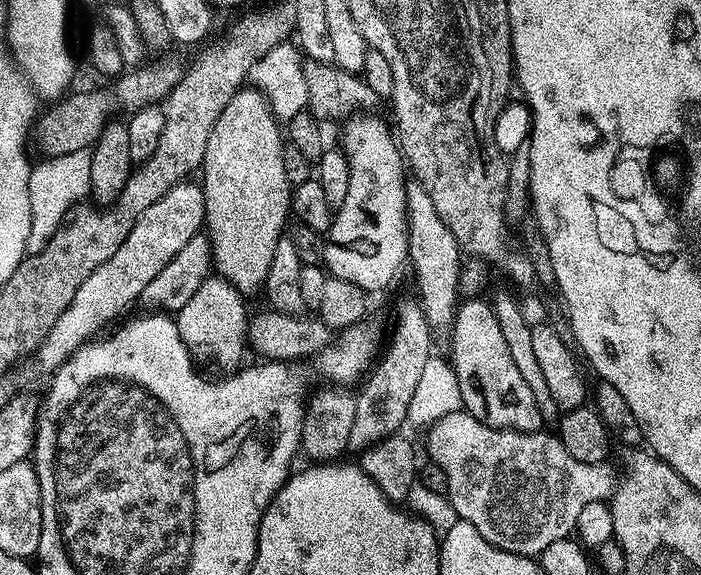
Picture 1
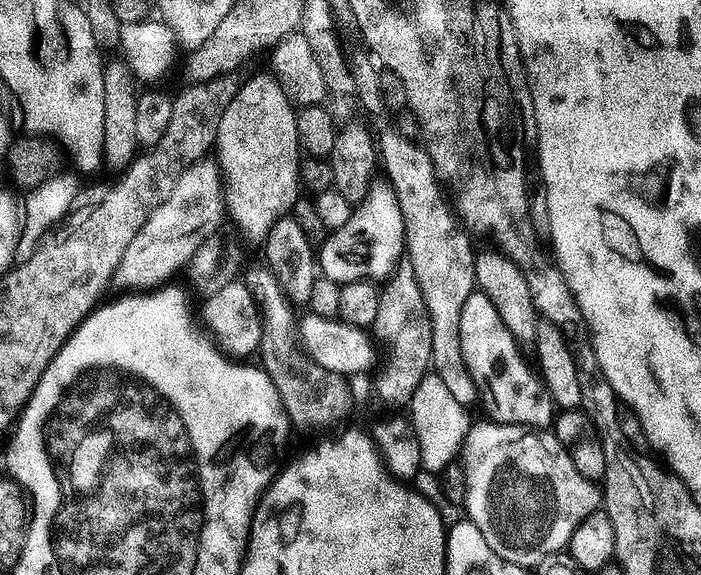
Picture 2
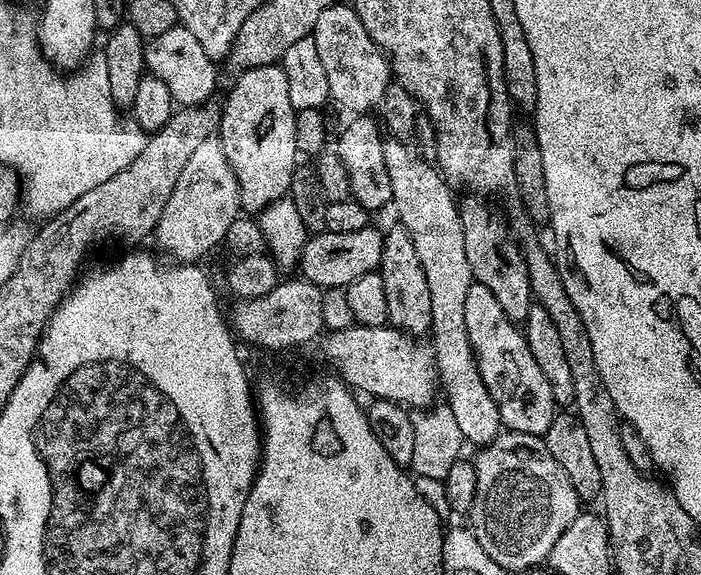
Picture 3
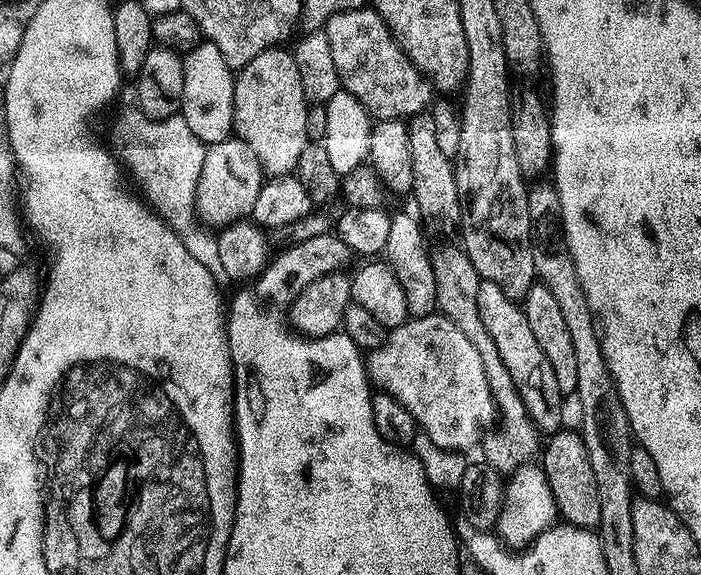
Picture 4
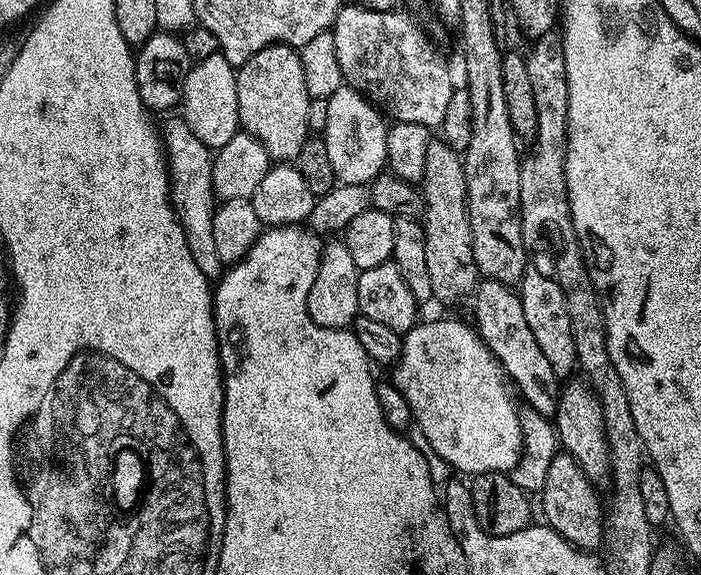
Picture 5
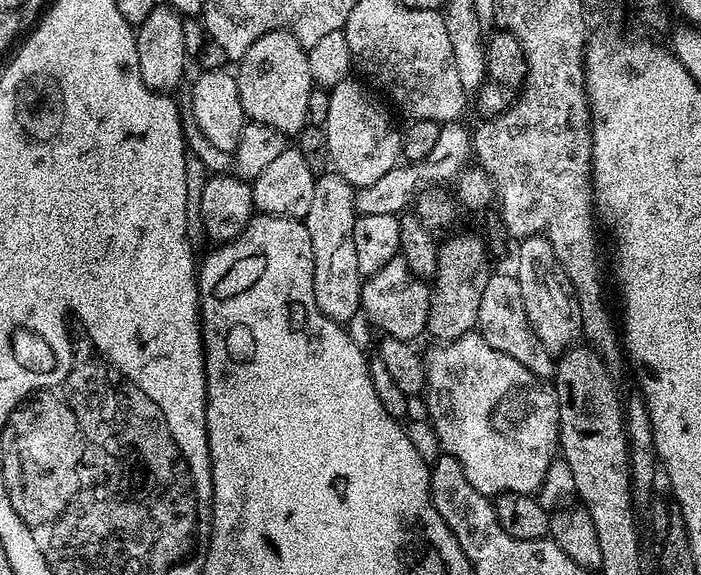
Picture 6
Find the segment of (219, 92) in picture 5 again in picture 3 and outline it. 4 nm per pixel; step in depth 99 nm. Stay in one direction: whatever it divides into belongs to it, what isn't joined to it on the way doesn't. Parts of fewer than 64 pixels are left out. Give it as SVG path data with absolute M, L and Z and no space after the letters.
M177 26L166 30L166 34L158 34L147 41L144 50L144 63L147 71L153 76L162 78L168 86L172 99L180 106L203 106L213 99L212 91L216 88L217 61L202 46L202 42L189 28Z

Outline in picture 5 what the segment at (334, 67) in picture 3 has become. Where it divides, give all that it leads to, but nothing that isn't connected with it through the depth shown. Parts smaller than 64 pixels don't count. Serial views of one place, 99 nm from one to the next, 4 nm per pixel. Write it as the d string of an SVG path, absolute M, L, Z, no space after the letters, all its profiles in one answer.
M352 2L341 8L330 31L347 87L361 92L389 117L392 115L393 121L421 124L429 130L443 125L454 89L452 72L431 38L404 10L376 12Z

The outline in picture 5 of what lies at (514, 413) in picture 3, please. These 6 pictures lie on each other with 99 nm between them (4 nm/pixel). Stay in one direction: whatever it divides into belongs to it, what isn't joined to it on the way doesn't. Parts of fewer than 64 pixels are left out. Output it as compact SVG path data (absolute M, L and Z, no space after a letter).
M481 279L474 293L476 300L476 320L474 327L480 333L484 345L491 350L496 361L504 369L504 375L518 389L519 395L525 396L527 407L533 412L549 418L555 417L556 407L560 401L562 387L561 377L554 374L550 362L542 355L538 341L526 322L526 314L522 314L522 302L519 295L509 285L497 280Z

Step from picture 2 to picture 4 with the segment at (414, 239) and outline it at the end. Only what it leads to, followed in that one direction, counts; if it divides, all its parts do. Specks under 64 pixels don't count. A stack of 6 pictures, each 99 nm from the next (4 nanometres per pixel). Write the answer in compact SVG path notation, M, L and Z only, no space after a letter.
M455 243L444 244L432 252L434 266L434 282L436 283L436 307L439 315L446 317L462 334L466 334L470 346L478 350L478 358L482 360L482 370L486 372L488 390L492 395L495 411L500 412L500 429L492 432L484 440L483 463L496 469L501 474L511 474L517 468L527 465L532 455L537 455L536 439L538 433L535 424L528 417L524 403L514 386L506 366L502 366L502 358L498 358L498 346L494 346L494 338L486 334L486 326L482 326L482 318L478 314L478 286L481 279L478 270L469 262L463 247Z

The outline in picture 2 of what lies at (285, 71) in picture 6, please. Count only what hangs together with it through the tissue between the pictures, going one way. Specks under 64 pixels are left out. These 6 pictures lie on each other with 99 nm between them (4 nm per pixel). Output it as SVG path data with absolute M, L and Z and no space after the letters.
M265 74L265 76L252 76L248 81L245 79L241 83L230 106L226 106L222 114L222 122L218 122L214 159L220 169L226 216L230 224L232 220L233 226L256 246L263 245L274 222L282 216L289 215L302 196L300 183L302 149L296 129L296 113L297 109L282 90L275 76Z

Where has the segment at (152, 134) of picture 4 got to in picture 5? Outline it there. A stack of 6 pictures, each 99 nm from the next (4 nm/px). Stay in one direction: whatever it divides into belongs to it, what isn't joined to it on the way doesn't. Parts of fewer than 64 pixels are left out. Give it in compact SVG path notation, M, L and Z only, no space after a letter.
M183 118L170 121L165 128L163 125L162 139L168 162L172 208L176 212L176 221L186 234L190 258L194 258L198 270L202 270L206 279L210 282L219 281L226 268L220 263L214 243L214 214L218 200L212 190L213 153L205 144L198 142L198 138L194 138L194 130L190 130Z

